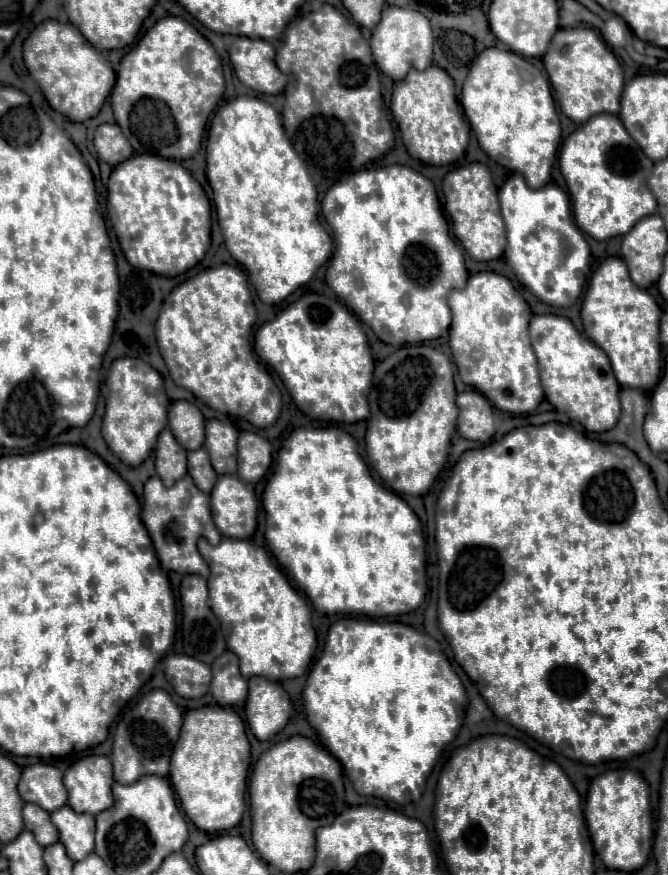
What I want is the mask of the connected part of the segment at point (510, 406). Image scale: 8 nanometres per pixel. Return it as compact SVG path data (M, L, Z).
M493 271L475 273L469 277L463 289L453 289L449 293L449 305L453 311L449 345L453 351L453 359L457 363L461 381L465 385L475 387L501 411L529 413L537 409L537 405L543 401L543 387L539 379L537 357L531 349L531 339L529 339L529 321L533 313L529 305L525 303L525 299L521 297L521 293L511 285L511 281Z

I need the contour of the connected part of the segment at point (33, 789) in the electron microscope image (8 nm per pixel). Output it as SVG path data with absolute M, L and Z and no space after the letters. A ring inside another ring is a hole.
M47 763L29 765L23 769L19 781L19 795L23 801L37 803L49 813L67 803L67 789L63 785L63 773Z

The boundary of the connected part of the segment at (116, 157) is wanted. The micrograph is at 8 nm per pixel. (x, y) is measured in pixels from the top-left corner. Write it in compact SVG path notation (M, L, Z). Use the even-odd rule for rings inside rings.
M109 123L99 125L95 131L93 143L95 143L97 155L113 167L127 161L133 155L129 141L123 137L123 131L115 123L113 125L109 125Z

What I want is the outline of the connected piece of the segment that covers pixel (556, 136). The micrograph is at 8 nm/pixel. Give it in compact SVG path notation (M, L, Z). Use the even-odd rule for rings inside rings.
M497 47L485 49L469 69L469 75L463 83L461 105L471 123L473 133L477 135L479 147L499 165L517 171L525 177L527 185L543 187L549 177L553 163L557 159L559 143L561 143L561 123L555 109L555 101L551 95L551 85L543 77L543 73L533 67L527 59L515 55L513 51L501 51Z

